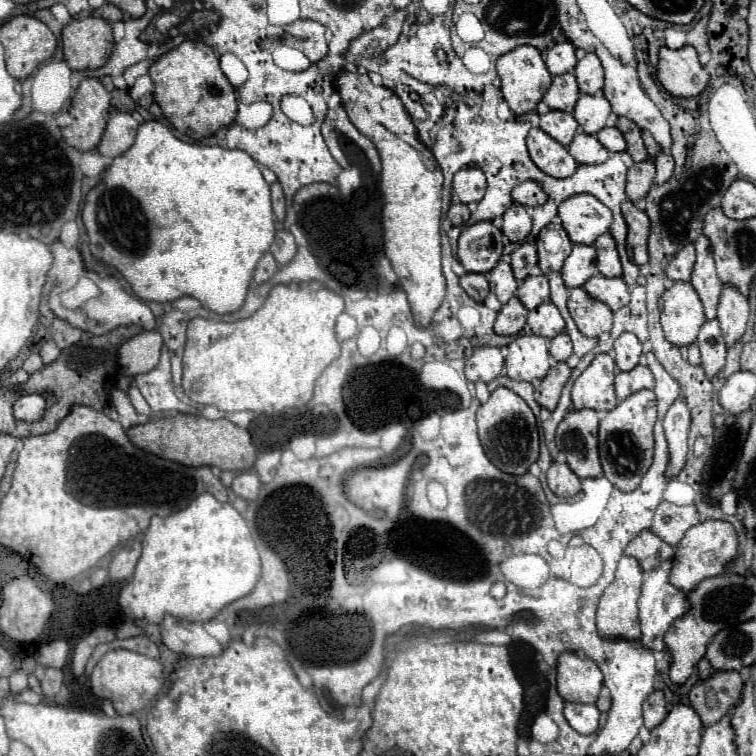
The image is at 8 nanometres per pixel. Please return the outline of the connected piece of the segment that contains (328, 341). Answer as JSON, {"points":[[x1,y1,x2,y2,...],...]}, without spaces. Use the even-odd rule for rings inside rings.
{"points":[[307,282,301,284,299,288,291,288,291,286,273,286,265,304,249,318,245,320,237,320,237,322,213,322,213,320,205,320,205,318,193,318,191,322,187,322,187,330,185,330,185,354,183,354,183,390,185,394,199,404,215,404,219,410,225,412,239,412,239,410,253,410,253,412,281,412,285,408,301,408,305,406,311,398,313,398,313,386,317,382,317,378,321,376,321,372,339,358,341,354,341,344,335,336,335,320,337,316,343,312,343,298,325,288,321,282]]}

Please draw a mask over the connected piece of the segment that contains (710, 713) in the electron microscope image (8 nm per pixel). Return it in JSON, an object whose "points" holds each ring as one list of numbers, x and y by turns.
{"points":[[717,670,707,680,693,684,689,692,691,706,701,716,703,726,715,724,721,720,737,702,743,690,743,680,739,672]]}

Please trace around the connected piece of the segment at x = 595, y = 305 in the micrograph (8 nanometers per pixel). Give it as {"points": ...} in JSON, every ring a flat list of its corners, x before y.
{"points":[[573,288,567,300,567,308,583,336,599,338,611,330,613,312,603,302,591,298,583,288]]}

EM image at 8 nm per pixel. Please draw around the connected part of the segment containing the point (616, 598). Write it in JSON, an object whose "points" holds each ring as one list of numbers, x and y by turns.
{"points":[[623,556,619,560,615,580,607,586,597,608,597,632,599,636,625,636,625,640,639,640,639,618,637,618,637,598,641,594,643,572,635,558]]}

